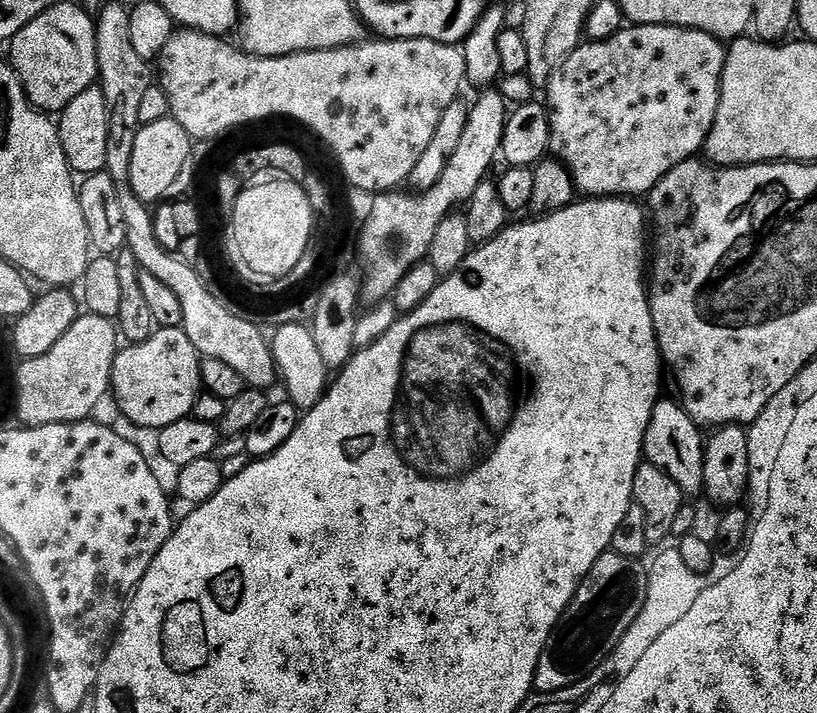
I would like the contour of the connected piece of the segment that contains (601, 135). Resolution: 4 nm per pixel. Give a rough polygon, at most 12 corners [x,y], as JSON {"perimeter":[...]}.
{"perimeter":[[632,24],[546,85],[588,198],[647,197],[703,149],[726,48]]}

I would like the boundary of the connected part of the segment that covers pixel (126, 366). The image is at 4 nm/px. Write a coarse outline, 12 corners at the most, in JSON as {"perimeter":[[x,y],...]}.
{"perimeter":[[183,327],[116,353],[118,412],[154,429],[187,420],[200,361]]}

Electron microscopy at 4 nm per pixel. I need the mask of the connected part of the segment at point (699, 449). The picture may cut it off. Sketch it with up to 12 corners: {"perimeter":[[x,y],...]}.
{"perimeter":[[657,400],[643,459],[685,497],[704,491],[706,436],[683,403]]}

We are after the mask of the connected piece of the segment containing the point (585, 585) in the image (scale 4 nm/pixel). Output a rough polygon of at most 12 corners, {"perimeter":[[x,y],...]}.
{"perimeter":[[604,552],[538,662],[537,693],[610,658],[642,614],[648,568]]}

